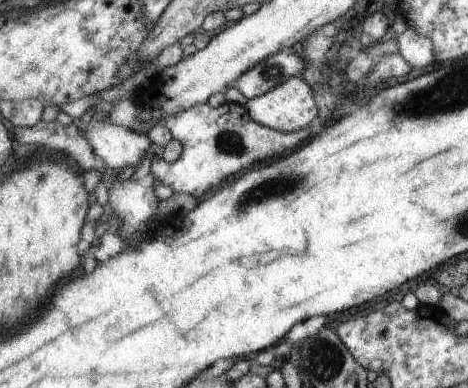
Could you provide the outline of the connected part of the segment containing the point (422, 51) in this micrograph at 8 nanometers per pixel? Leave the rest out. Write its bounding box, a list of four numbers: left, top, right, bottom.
[396,26,434,73]

